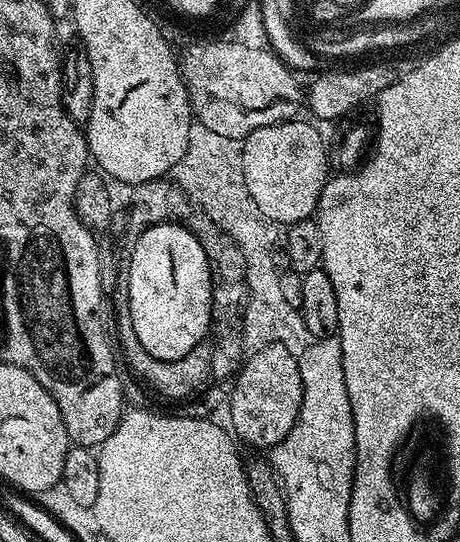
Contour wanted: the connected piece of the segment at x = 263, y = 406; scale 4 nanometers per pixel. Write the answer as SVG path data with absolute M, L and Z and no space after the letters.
M279 344L271 345L271 349L266 348L259 353L248 365L247 372L240 373L230 386L227 417L234 436L244 446L274 447L281 443L281 439L285 439L285 435L289 435L289 431L293 431L302 398L298 356L287 356L286 350L280 348Z

